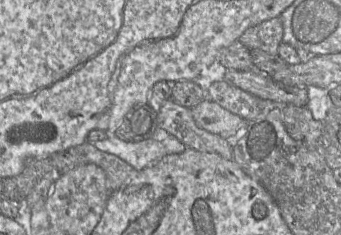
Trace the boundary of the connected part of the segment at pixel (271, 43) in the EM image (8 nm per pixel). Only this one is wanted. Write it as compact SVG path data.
M280 17L263 21L245 30L239 40L249 50L260 49L269 54L278 54L283 38L283 24Z

